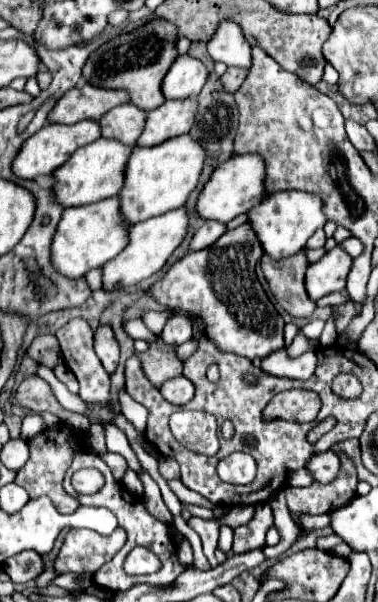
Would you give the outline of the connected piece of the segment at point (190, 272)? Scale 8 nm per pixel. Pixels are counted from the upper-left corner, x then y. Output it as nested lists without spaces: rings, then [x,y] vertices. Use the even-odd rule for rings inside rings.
[[[243,224],[235,230],[227,230],[215,246],[189,252],[177,260],[165,276],[151,286],[151,296],[169,310],[183,310],[203,318],[205,336],[213,340],[221,352],[233,352],[249,360],[263,360],[285,344],[283,318],[273,308],[255,274],[261,256],[263,248],[255,242],[251,228]]]

